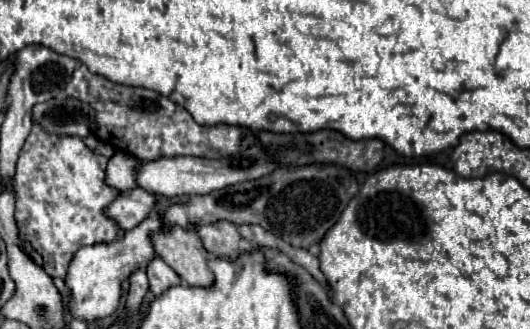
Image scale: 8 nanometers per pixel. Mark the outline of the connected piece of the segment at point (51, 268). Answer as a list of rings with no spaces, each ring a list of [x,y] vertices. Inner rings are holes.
[[[34,123],[16,163],[16,221],[26,253],[50,277],[66,279],[68,265],[80,247],[120,237],[120,225],[104,213],[120,195],[118,189],[106,183],[108,161],[110,157],[96,155],[78,137],[62,137],[50,143],[48,133]],[[90,185],[94,185],[94,213],[80,213],[80,189],[88,189]]]

